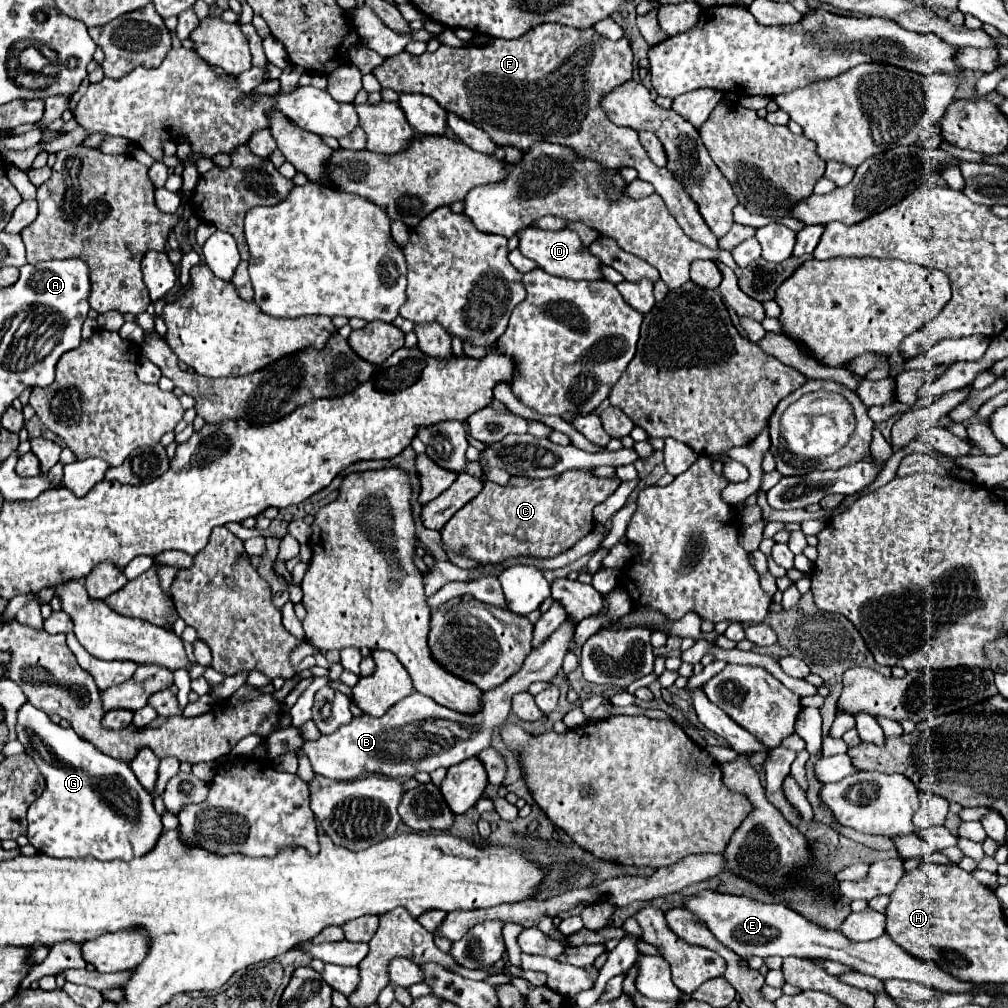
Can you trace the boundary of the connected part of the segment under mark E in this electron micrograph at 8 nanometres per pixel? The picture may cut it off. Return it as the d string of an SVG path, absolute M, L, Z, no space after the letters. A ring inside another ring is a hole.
M703 890L699 892L699 896L691 896L685 900L685 908L689 908L691 912L695 912L707 926L709 930L717 936L717 940L721 944L725 944L727 948L731 948L737 956L741 958L751 958L751 956L761 956L761 958L767 958L767 956L801 956L801 958L825 958L825 960L837 960L837 962L843 962L847 966L853 966L857 972L861 974L869 974L869 976L875 976L879 980L891 980L891 978L897 978L897 980L913 980L913 982L921 982L921 984L927 984L939 992L949 992L949 994L979 994L979 992L985 992L985 994L997 994L1001 996L999 992L999 984L975 984L975 982L967 982L967 980L957 980L953 976L949 976L949 972L943 972L941 968L937 968L937 964L933 962L927 962L927 960L917 960L915 956L909 956L901 946L897 946L889 936L879 936L877 940L871 940L871 942L851 942L847 940L841 932L829 932L829 930L823 930L819 928L817 924L805 920L803 916L799 916L797 912L789 910L787 906L783 904L765 904L765 902L755 902L751 898L745 898L745 896L731 896L731 894L717 894L717 892L711 892L711 890Z

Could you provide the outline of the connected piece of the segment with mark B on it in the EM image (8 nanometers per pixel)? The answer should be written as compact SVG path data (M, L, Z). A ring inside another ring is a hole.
M565 620L555 634L551 634L539 648L535 648L525 658L521 670L515 676L511 676L505 684L493 688L491 692L483 694L483 710L479 714L459 714L437 704L435 700L429 700L419 692L413 692L411 696L389 708L381 718L373 718L369 714L353 718L351 724L341 726L335 734L321 736L315 742L305 742L297 752L303 752L309 758L315 774L321 774L331 780L353 780L367 774L411 778L415 772L433 772L441 766L455 766L489 748L493 732L505 722L509 714L509 702L513 694L525 692L529 684L537 680L549 682L557 674L567 654L567 646L573 632L575 624L571 620ZM443 720L453 722L459 732L453 732L453 724L443 724ZM413 746L417 750L417 760L413 760Z

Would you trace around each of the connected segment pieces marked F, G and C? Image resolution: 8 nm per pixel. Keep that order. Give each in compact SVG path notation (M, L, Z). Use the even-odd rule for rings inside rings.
M543 24L521 38L515 40L493 40L485 46L467 46L451 48L441 44L437 52L425 52L421 56L411 56L401 52L387 58L379 68L373 70L381 88L391 88L397 94L425 94L437 100L441 108L457 114L459 118L473 122L477 128L485 130L497 146L513 146L521 152L527 152L537 142L551 142L573 148L577 158L589 158L599 162L603 168L625 168L631 166L637 170L637 178L653 184L655 192L663 198L669 214L677 220L681 230L699 244L719 250L717 236L709 230L705 220L699 214L695 200L685 192L683 184L673 178L667 168L659 168L651 162L649 154L639 142L637 130L615 126L603 112L601 100L613 88L629 82L633 78L633 52L627 40L609 40L597 34L593 28L573 30L561 24Z
M25 702L17 712L15 724L17 740L25 746L25 752L33 756L39 770L43 772L47 786L41 798L33 802L27 812L27 838L37 848L37 852L53 856L53 858L83 858L93 856L97 860L133 860L143 856L153 848L157 836L163 830L161 816L153 808L153 796L139 784L129 764L123 760L115 760L103 752L99 752L93 744L81 740L73 728L61 728L53 724L49 716L29 702ZM37 744L47 746L59 766L53 766L41 758L35 750ZM107 776L121 776L121 782L137 792L137 816L127 818L117 812L107 800L99 794L99 784Z
M569 470L545 480L511 476L505 486L483 480L483 492L469 500L441 530L443 542L483 564L499 564L511 556L549 558L567 552L593 530L591 510L621 484L617 476L597 478L591 472Z

